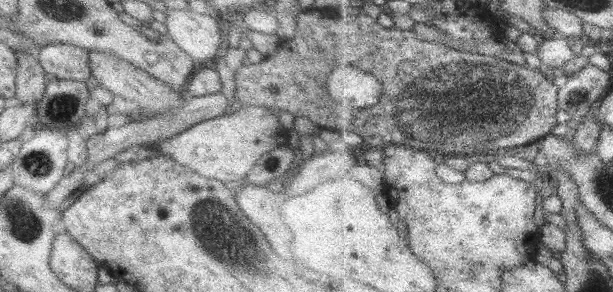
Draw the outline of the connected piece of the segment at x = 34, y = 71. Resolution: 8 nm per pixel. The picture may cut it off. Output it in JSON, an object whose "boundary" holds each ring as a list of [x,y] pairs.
{"boundary":[[[34,53],[16,56],[16,92],[19,103],[37,102],[44,92],[46,72],[39,65]]]}

